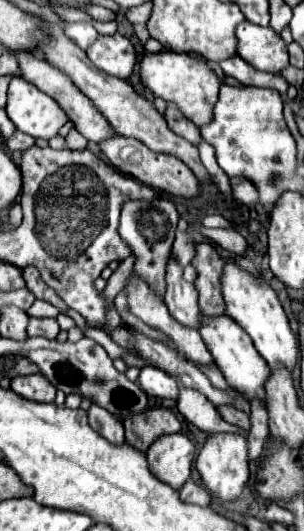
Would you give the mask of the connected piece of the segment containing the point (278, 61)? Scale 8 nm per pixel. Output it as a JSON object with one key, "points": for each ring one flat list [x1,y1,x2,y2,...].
{"points":[[248,20,236,28,238,56,262,72,280,74,288,64,288,48,272,28,260,28]]}

